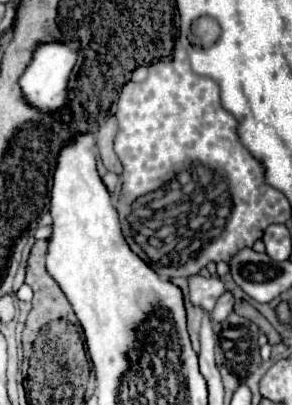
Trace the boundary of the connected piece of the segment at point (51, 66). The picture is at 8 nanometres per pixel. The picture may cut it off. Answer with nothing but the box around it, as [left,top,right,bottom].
[19,40,81,124]

